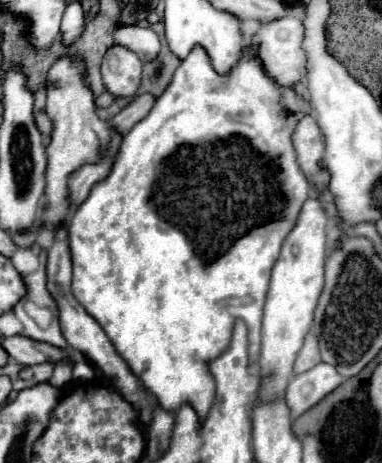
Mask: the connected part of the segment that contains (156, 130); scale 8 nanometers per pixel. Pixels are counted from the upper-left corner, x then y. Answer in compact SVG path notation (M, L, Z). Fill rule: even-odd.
M195 46L191 50L191 54L177 68L177 72L175 72L171 84L167 86L167 90L155 100L149 114L141 122L137 122L129 130L129 134L121 140L121 146L119 146L117 156L113 158L113 166L111 166L109 176L105 180L97 182L91 188L87 200L69 218L67 236L69 236L69 252L71 252L71 262L73 262L73 286L71 286L73 296L89 312L89 316L93 316L97 320L97 324L101 324L103 332L109 336L109 340L113 342L113 346L117 348L121 358L129 364L133 374L157 398L157 404L161 404L161 408L169 408L169 412L177 412L177 408L181 408L181 404L189 404L197 412L197 418L201 422L205 420L209 408L215 402L215 378L213 378L213 374L209 370L209 362L215 360L221 352L225 352L229 348L231 334L233 334L233 324L235 324L237 318L245 320L247 330L249 330L249 364L253 366L257 362L257 358L259 358L261 316L263 316L265 296L267 296L267 288L269 288L271 268L273 268L273 264L275 264L275 260L277 260L277 256L281 252L283 240L287 238L287 234L295 226L295 220L297 220L297 214L299 214L303 202L311 196L311 186L309 186L305 174L301 172L301 168L299 168L299 164L295 160L295 150L293 150L293 144L291 144L291 134L293 134L297 122L305 114L313 114L311 104L307 100L299 98L295 92L291 92L287 88L281 88L271 78L267 78L263 74L261 60L257 60L257 58L251 58L247 62L243 60L231 70L229 76L219 76L213 70L205 50L201 46ZM237 132L241 132L241 136L249 136L249 144L253 144L253 148L257 148L257 152L265 152L265 156L277 156L277 164L281 164L281 184L285 184L285 196L289 196L289 208L285 208L285 216L281 216L281 220L273 220L273 224L265 224L265 228L257 228L257 232L249 232L249 230L259 226L265 220L271 220L279 212L283 196L275 190L273 174L265 166L265 160L255 150L251 150L247 140L239 138ZM221 136L231 136L231 138L227 138L225 142L209 144L209 140L221 140ZM201 164L205 164L205 184L215 184L213 186L215 194L211 194L211 188L209 188L209 194L201 192L201 190L199 190L199 194L189 194L189 192L193 192L193 180L197 180L197 176L201 176Z

